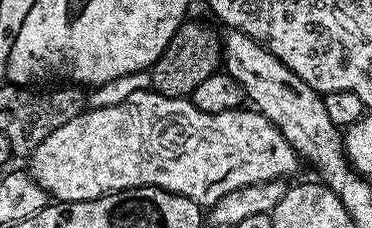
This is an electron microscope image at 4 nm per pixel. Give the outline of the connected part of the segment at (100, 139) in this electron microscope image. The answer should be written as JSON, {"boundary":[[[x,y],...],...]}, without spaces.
{"boundary":[[[149,89],[130,93],[130,97],[126,97],[126,101],[122,101],[118,105],[94,107],[81,111],[78,117],[74,117],[74,121],[66,121],[66,125],[62,125],[59,129],[54,129],[54,133],[50,133],[50,137],[46,137],[46,141],[42,141],[42,145],[38,145],[38,149],[32,151],[30,162],[32,162],[32,167],[30,166],[32,179],[53,200],[61,203],[90,201],[103,195],[110,195],[114,191],[125,191],[131,187],[157,187],[163,191],[178,193],[182,197],[190,197],[190,201],[197,203],[201,209],[210,209],[219,199],[226,197],[226,193],[234,193],[234,189],[242,189],[255,183],[287,180],[287,175],[294,174],[296,166],[301,166],[302,160],[292,146],[288,144],[286,137],[282,137],[282,133],[278,133],[278,129],[273,123],[255,109],[241,109],[239,111],[227,111],[226,113],[214,113],[211,115],[210,113],[202,113],[202,109],[195,107],[187,98],[171,99]]]}

